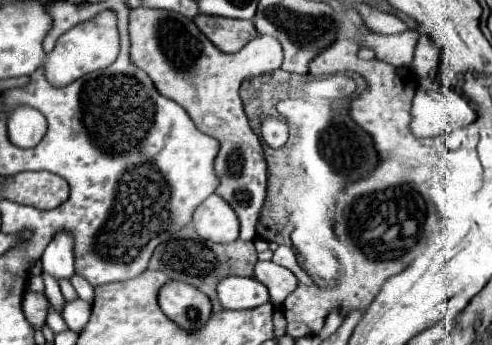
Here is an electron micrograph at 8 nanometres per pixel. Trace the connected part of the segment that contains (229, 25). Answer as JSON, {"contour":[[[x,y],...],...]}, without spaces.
{"contour":[[[194,16],[194,24],[224,52],[238,52],[244,44],[258,36],[252,20],[232,20],[222,16]]]}

